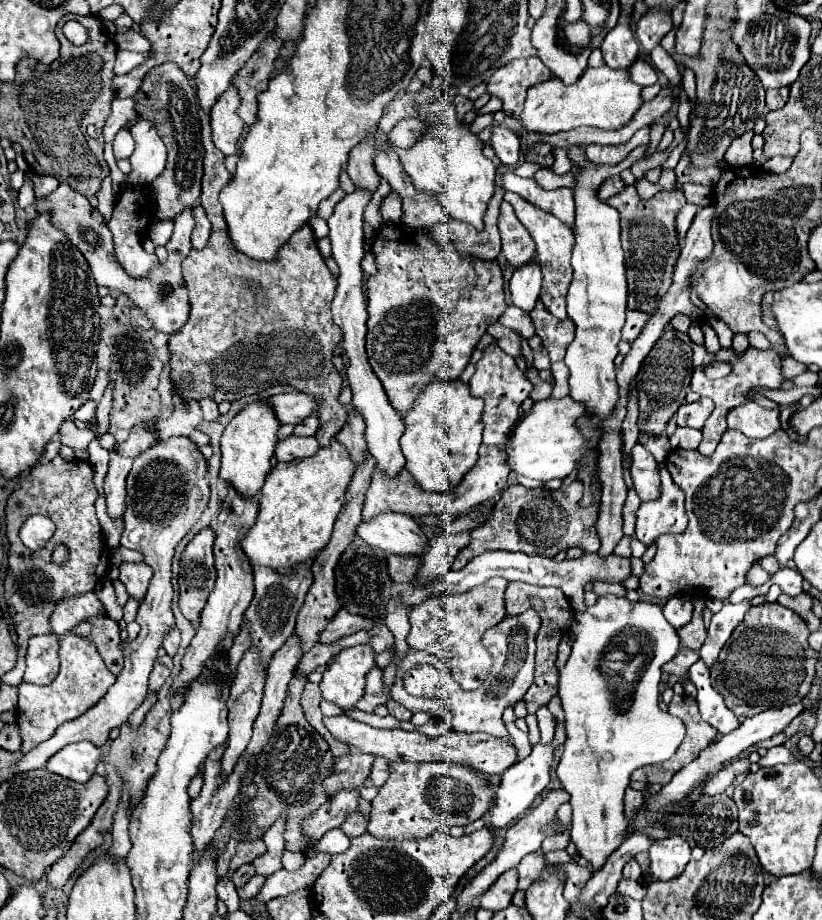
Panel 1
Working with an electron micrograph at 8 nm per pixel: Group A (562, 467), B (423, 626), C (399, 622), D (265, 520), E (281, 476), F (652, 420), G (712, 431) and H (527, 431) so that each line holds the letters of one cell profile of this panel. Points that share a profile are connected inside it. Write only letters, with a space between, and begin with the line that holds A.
A H
B
C
D E
F
G

